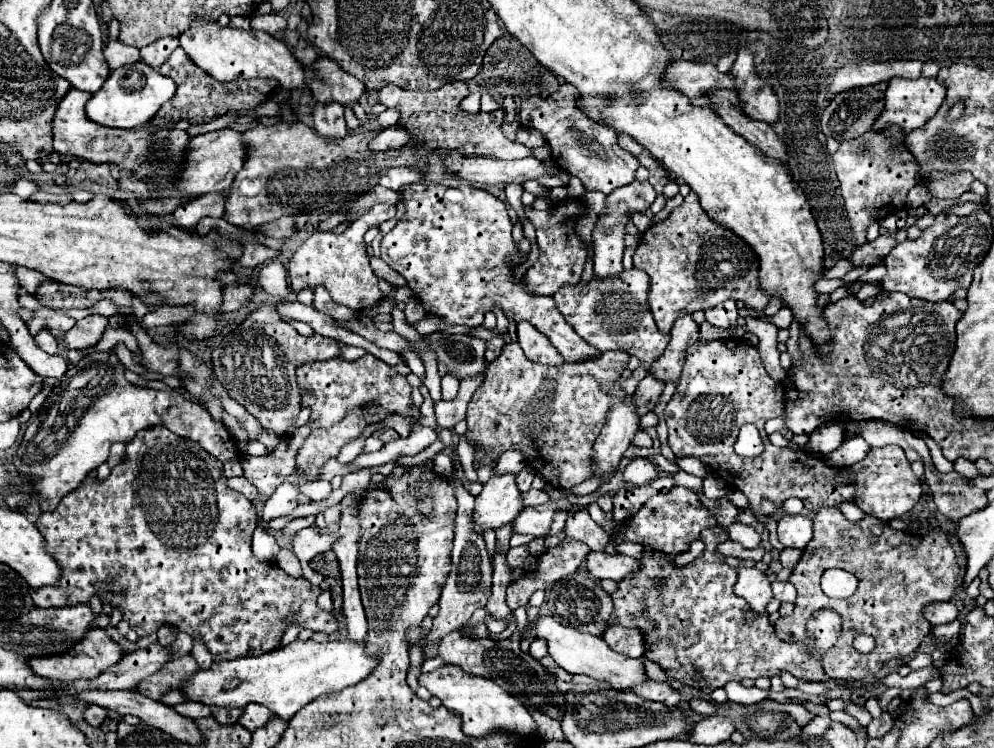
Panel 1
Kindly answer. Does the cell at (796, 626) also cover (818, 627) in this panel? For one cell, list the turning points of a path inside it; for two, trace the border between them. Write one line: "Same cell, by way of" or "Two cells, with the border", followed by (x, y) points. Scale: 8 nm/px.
Two cells, with the border (815, 647), (806, 624), (813, 613), (826, 609)

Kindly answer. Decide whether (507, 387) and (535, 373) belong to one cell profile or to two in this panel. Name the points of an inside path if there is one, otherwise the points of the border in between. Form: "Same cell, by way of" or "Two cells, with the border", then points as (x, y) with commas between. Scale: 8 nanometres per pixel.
Same cell, by way of (505, 382), (513, 382)

